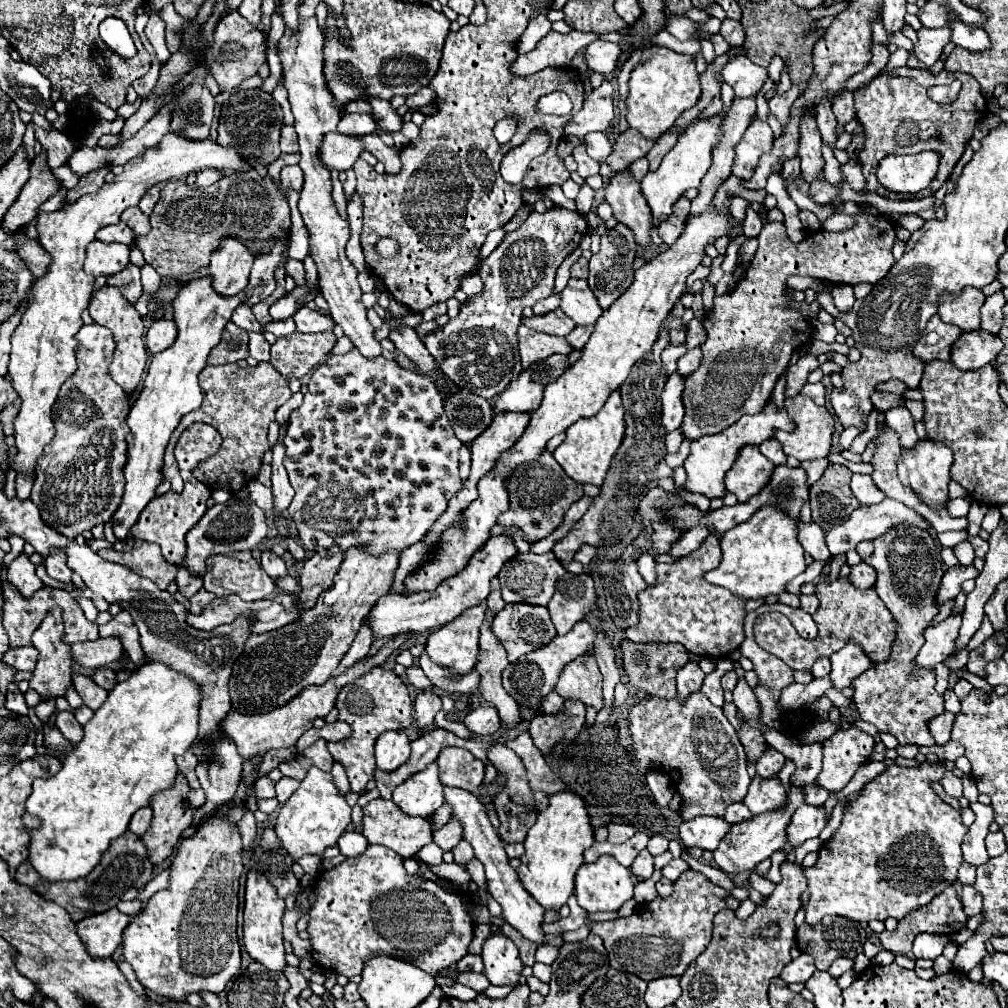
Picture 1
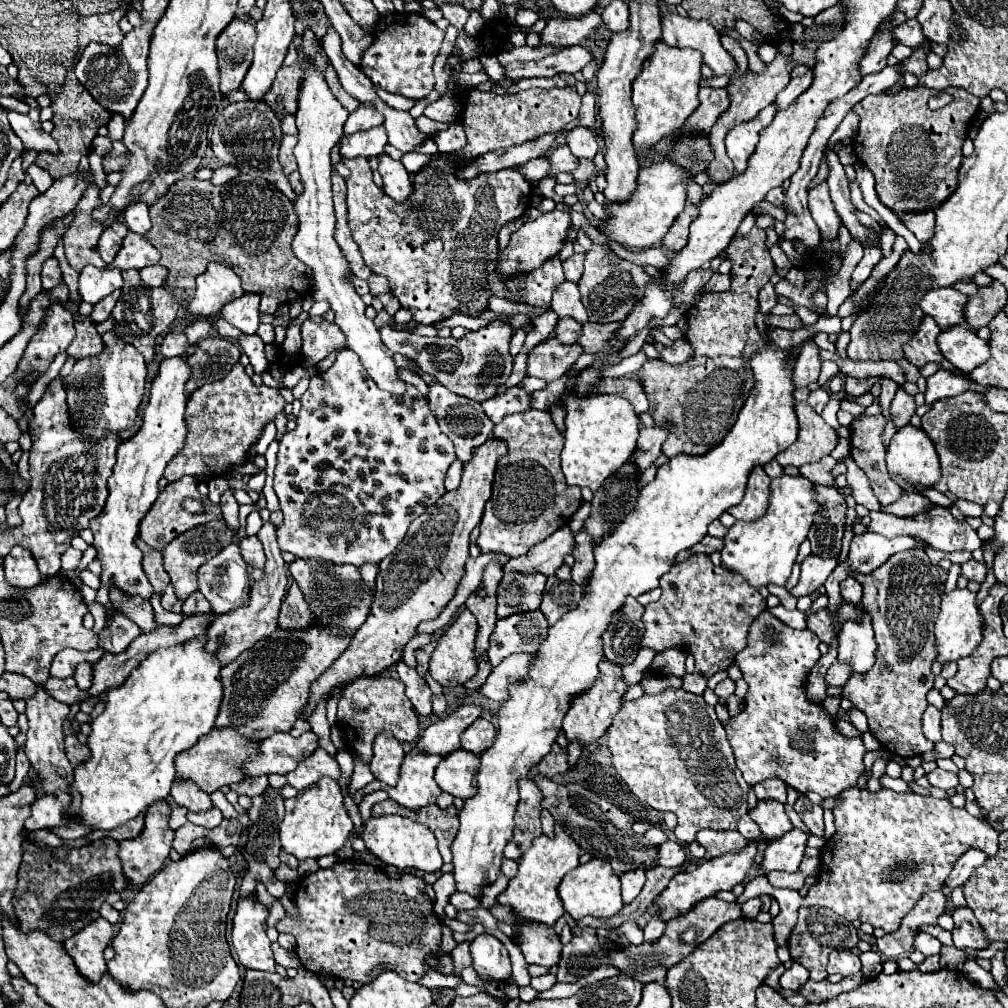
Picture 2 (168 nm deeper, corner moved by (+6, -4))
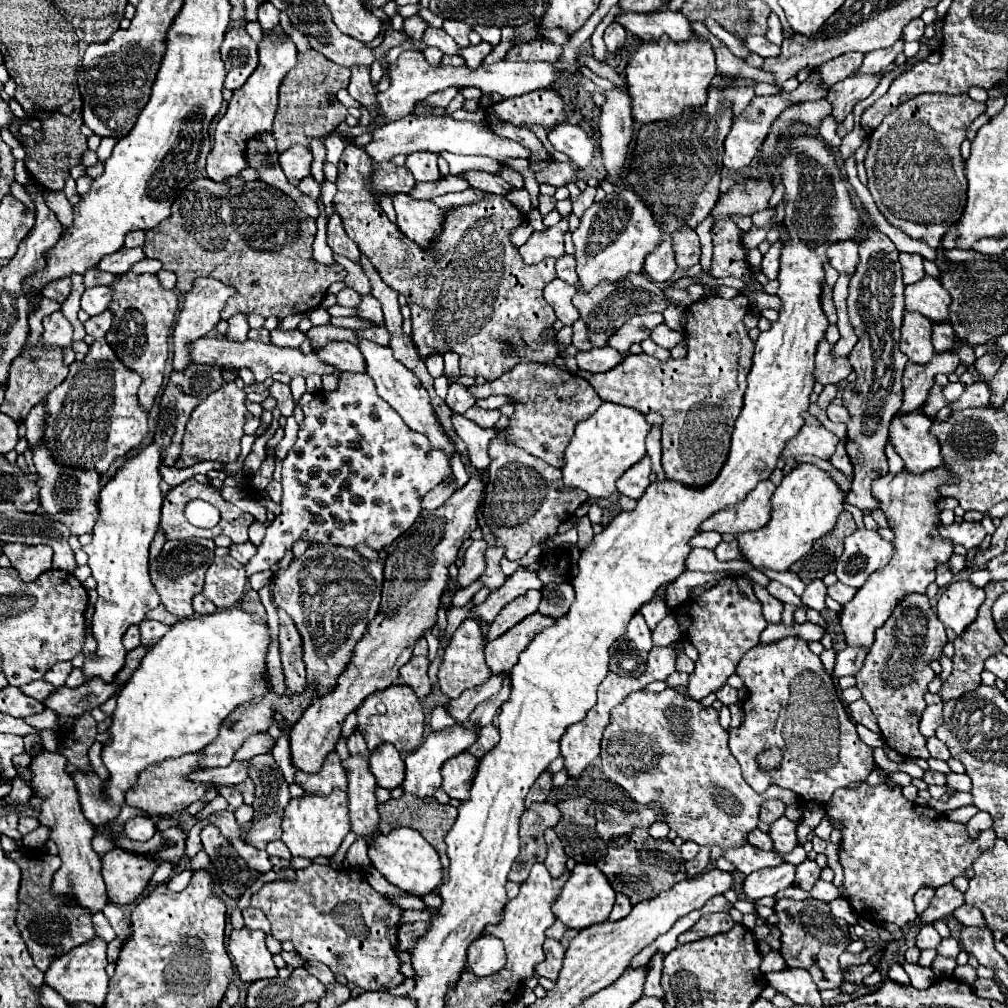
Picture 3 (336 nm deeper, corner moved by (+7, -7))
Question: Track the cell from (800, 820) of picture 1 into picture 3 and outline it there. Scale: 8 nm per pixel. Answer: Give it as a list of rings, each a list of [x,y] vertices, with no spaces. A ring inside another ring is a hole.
[[[782,863],[772,871],[754,871],[742,883],[742,891],[750,901],[758,901],[768,895],[776,895],[778,891],[794,885],[794,865]]]

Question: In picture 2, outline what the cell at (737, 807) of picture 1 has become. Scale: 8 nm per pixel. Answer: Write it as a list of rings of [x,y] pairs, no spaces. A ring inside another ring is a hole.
[[[741,816],[741,820],[737,822],[737,832],[745,838],[759,838],[761,836],[761,830],[757,828],[757,824],[749,818],[749,816]]]

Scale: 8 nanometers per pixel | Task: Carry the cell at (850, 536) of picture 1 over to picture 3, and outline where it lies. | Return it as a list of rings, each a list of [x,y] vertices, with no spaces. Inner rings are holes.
[[[972,521],[940,525],[940,533],[944,537],[948,537],[952,543],[964,545],[966,549],[978,547],[982,543],[982,539],[986,537],[986,529],[982,527],[982,523],[972,523]]]

